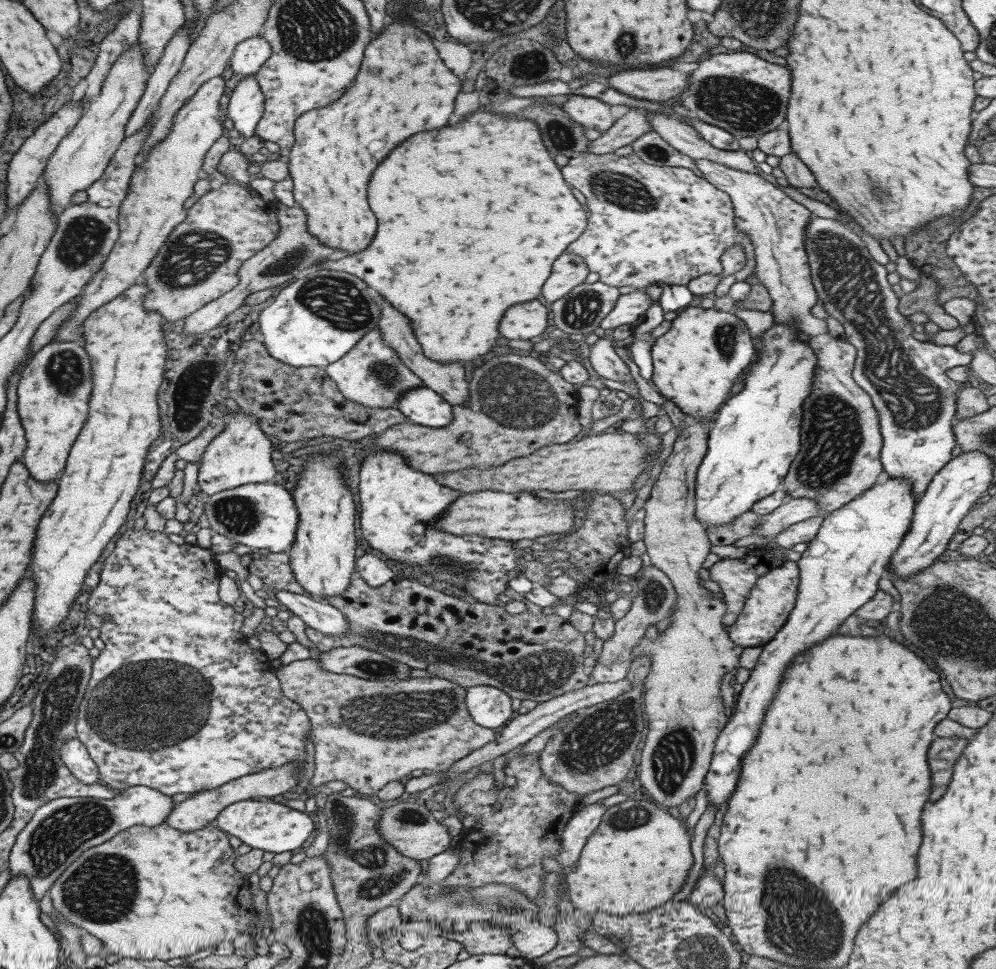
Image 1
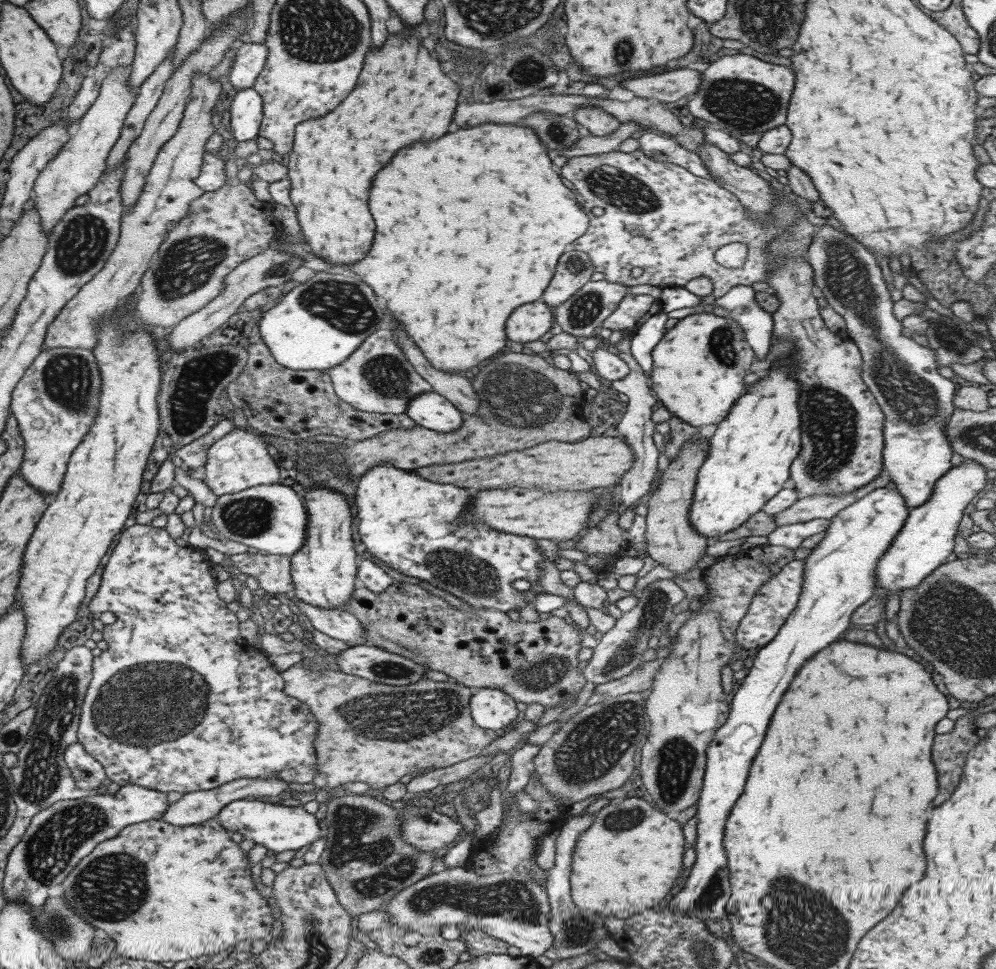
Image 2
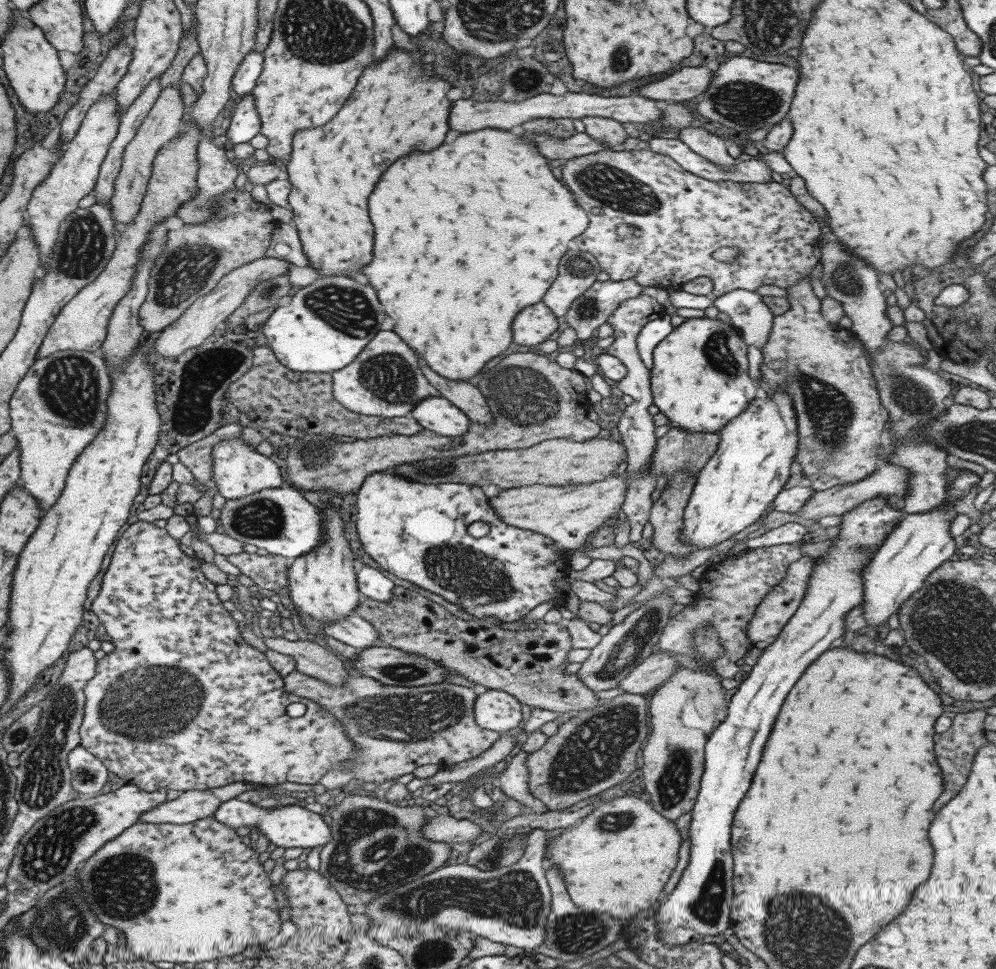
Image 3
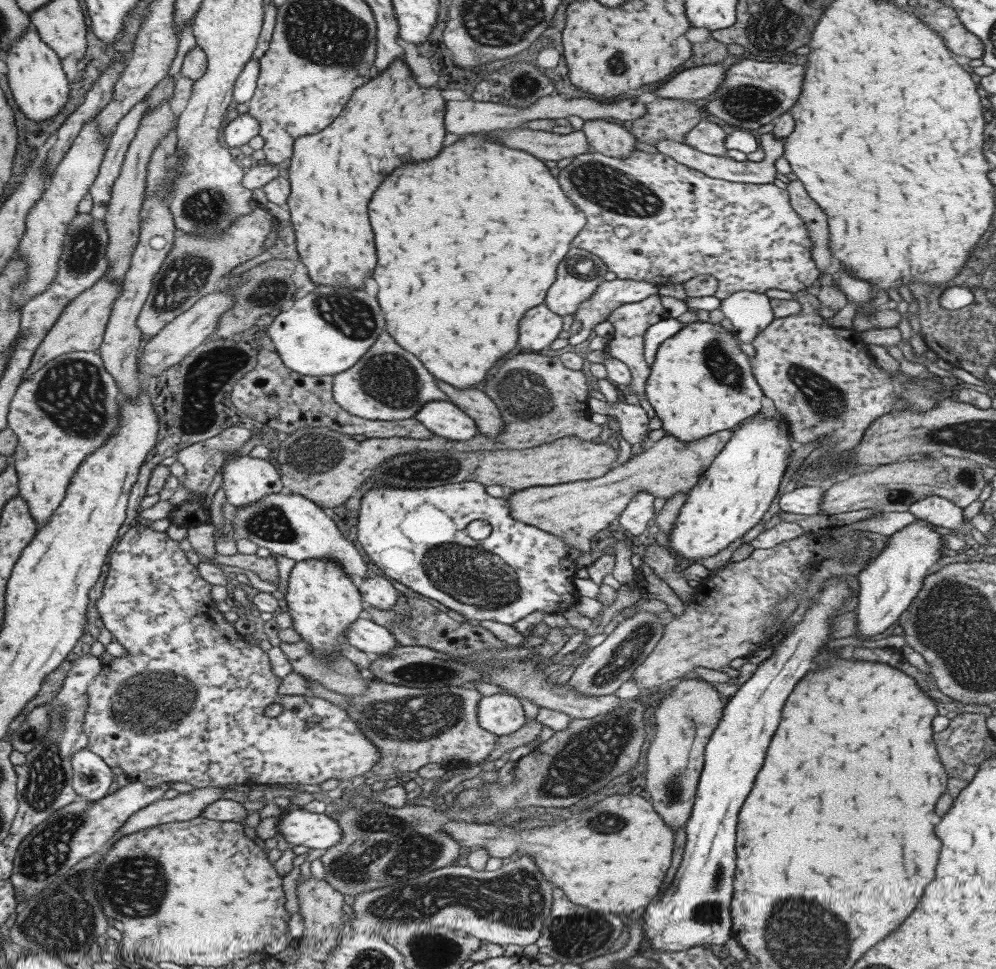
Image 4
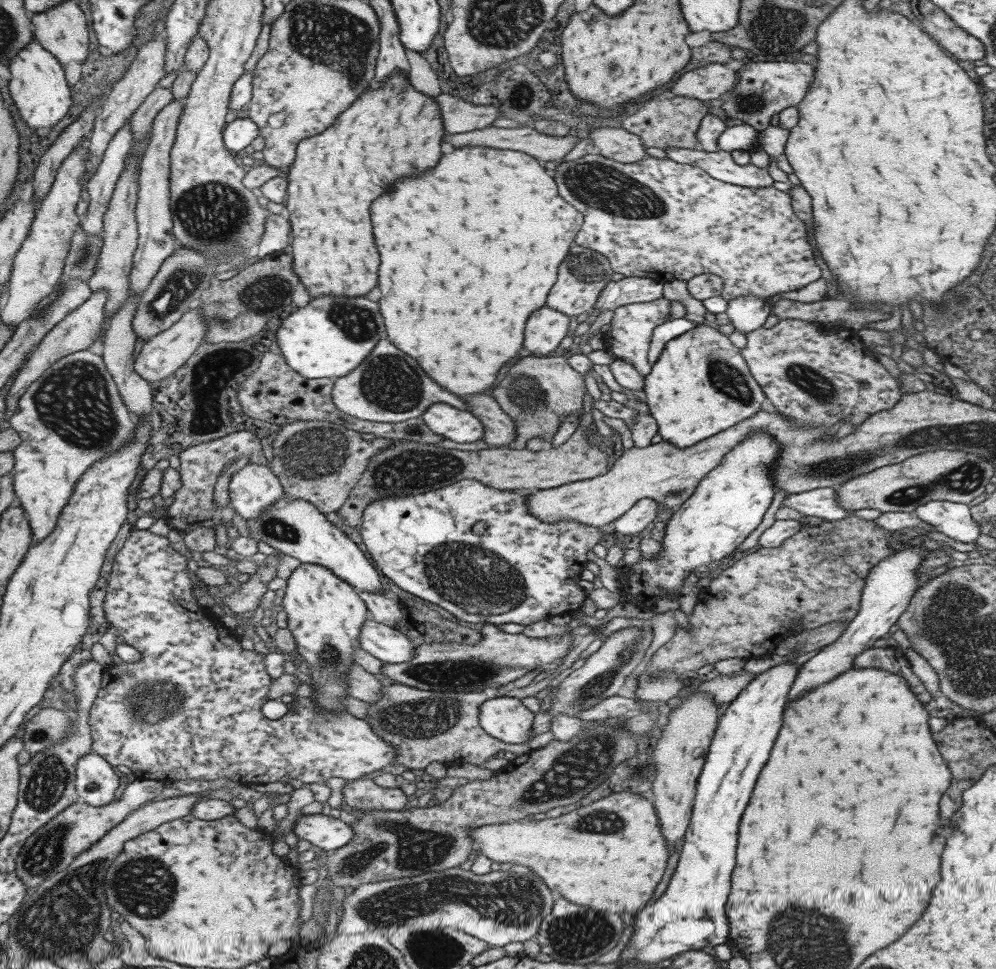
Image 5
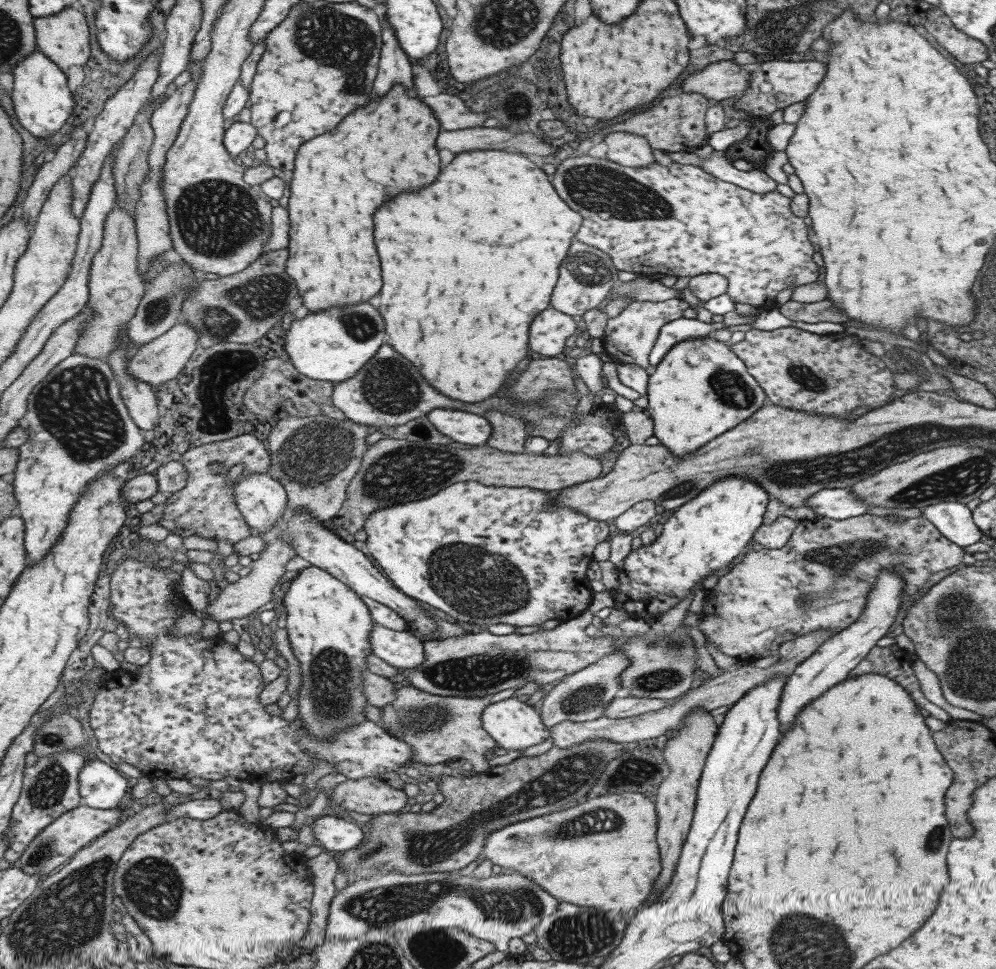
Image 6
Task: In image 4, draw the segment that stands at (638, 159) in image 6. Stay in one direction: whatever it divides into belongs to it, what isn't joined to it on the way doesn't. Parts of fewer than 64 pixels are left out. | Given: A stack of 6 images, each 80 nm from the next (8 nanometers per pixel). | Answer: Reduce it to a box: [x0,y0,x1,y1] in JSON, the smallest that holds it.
[580,120,636,158]

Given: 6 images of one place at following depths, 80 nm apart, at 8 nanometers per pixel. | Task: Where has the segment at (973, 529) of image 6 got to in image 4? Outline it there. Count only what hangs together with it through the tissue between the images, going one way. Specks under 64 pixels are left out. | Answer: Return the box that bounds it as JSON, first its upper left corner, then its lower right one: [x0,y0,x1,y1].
[908,495,971,534]

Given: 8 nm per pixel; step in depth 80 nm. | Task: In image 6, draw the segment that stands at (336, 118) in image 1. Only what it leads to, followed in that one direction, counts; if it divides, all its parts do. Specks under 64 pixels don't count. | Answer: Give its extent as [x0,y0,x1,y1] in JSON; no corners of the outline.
[285,86,439,312]

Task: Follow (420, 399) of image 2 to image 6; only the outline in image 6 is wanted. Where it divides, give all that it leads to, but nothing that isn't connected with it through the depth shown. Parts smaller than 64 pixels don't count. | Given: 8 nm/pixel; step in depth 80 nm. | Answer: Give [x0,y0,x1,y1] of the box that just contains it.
[425,408,490,447]

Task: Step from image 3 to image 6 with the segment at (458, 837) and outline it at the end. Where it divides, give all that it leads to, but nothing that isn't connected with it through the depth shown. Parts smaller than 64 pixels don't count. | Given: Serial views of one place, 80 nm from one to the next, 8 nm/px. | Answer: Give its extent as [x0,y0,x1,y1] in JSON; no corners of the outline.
[482,792,661,912]

